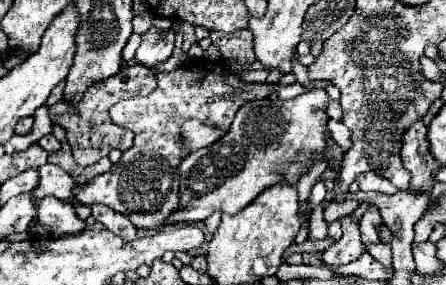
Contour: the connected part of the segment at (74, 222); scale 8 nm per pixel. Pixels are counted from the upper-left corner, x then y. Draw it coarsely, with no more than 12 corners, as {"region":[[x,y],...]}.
{"region":[[53,196],[35,200],[37,222],[53,236],[81,234],[85,222]]}

